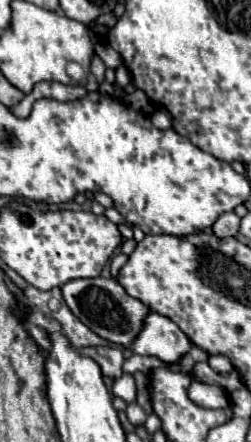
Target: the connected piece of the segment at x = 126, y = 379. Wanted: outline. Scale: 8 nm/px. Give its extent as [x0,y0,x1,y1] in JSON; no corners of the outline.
[112,374,136,402]

